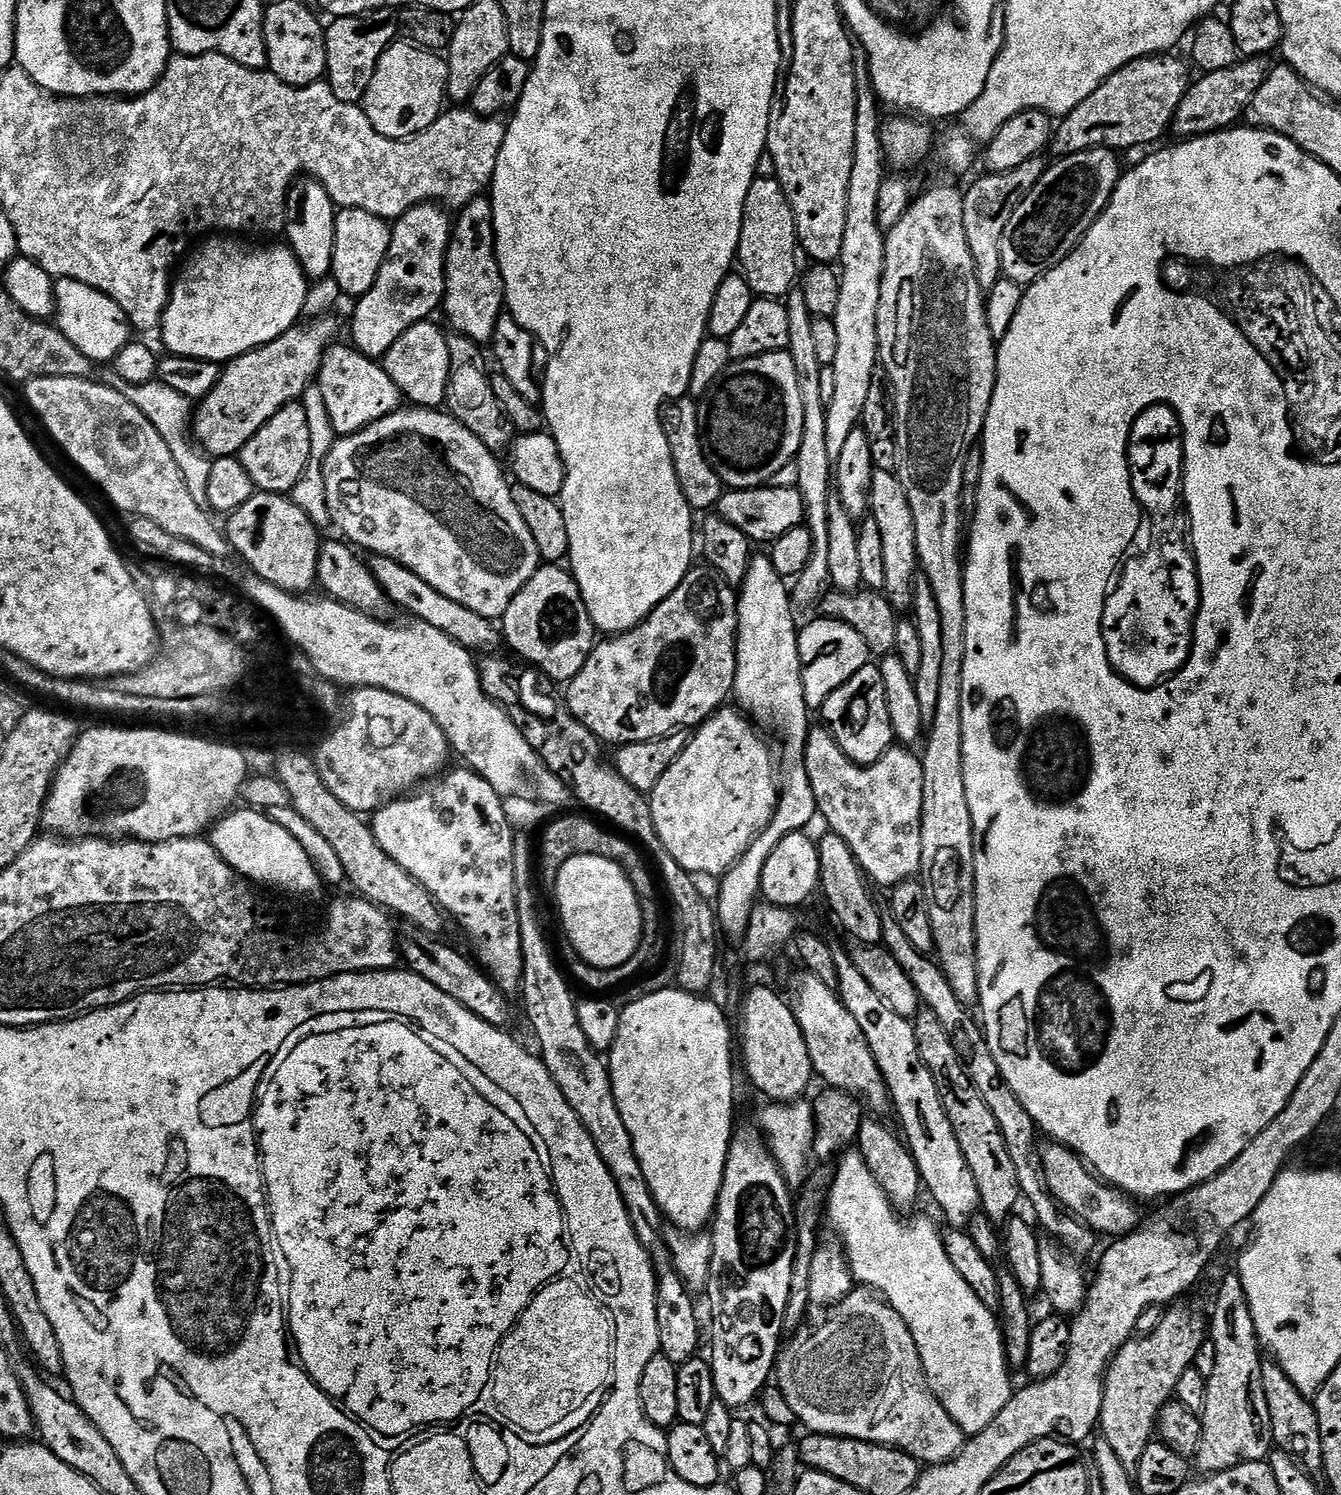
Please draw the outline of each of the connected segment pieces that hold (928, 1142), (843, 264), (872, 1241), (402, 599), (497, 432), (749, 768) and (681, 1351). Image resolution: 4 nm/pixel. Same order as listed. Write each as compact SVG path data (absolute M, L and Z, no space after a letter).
M836 946L832 953L834 966L838 969L836 991L854 1022L858 1022L862 1034L866 1034L874 1062L878 1062L878 1070L892 1098L892 1108L900 1115L899 1127L920 1171L923 1187L927 1195L929 1192L936 1199L941 1214L952 1223L949 1225L953 1229L967 1229L971 1219L981 1211L978 1186L974 1183L974 1174L970 1174L970 1166L966 1166L958 1138L954 1138L954 1126L950 1126L950 1118L946 1118L938 1086L934 1086L934 1074L930 1074L926 1062L922 1062L922 1054L918 1054L916 1025L909 1017L894 1014L894 1010L878 998L847 951Z
M862 51L856 54L856 117L854 118L854 170L850 170L850 194L848 195L848 214L846 216L846 234L842 242L842 254L838 261L840 271L840 285L842 286L842 294L838 294L838 310L834 317L836 329L838 330L838 355L834 358L834 362L830 365L835 375L835 393L833 400L827 404L828 413L826 414L826 447L830 449L830 458L833 462L842 454L845 443L850 439L850 433L863 421L864 411L866 410L866 398L870 395L870 382L874 378L874 374L878 370L878 361L880 359L880 347L878 346L878 306L882 298L882 274L886 266L886 242L884 237L886 229L878 222L878 194L882 191L886 179L886 157L884 155L884 147L882 146L882 138L880 137L880 129L882 127L882 105L876 98L874 90L874 82L870 78L870 70L868 69L868 56Z
M848 1155L843 1157L844 1165L837 1170L832 1186L830 1184L827 1189L827 1223L832 1223L834 1231L841 1232L836 1234L842 1237L844 1250L850 1254L853 1277L858 1278L861 1285L874 1286L875 1291L882 1294L893 1308L900 1310L902 1322L906 1322L916 1333L918 1354L922 1356L928 1385L938 1402L942 1402L946 1414L954 1418L965 1437L982 1434L982 1430L986 1430L986 1426L990 1426L990 1422L1006 1410L1014 1391L1013 1373L1004 1357L1004 1333L998 1330L997 1317L990 1314L990 1309L981 1302L978 1294L974 1294L956 1274L942 1243L941 1229L932 1228L928 1220L912 1220L909 1224L900 1220L904 1219L901 1213L893 1209L890 1198L877 1188L874 1174L868 1172L859 1155Z
M373 555L367 561L368 569L374 574L374 578L378 582L378 586L384 593L388 595L389 600L397 609L405 608L410 615L421 624L429 624L434 626L434 630L442 630L442 634L446 634L454 642L458 642L462 647L469 650L477 650L476 648L488 648L484 650L492 650L496 643L501 643L502 632L493 621L482 618L482 614L474 614L474 610L466 610L466 606L458 606L458 602L454 602L450 598L446 598L442 594L438 594L438 590L434 590L434 586L430 586L430 582L422 582L422 578L418 578L418 574L414 574L406 566L402 566L402 562L394 562L394 558L386 558L385 556Z
M459 334L448 336L448 349L450 350L450 378L448 379L447 411L458 422L462 422L462 426L466 426L466 430L470 430L470 434L477 436L490 451L500 454L503 453L503 448L504 451L511 449L518 433L514 425L509 422L506 413L502 410L502 406L498 402L498 394L494 394L490 372L484 369L485 349L477 344L476 341Z
M721 707L691 733L682 754L678 754L666 774L658 778L650 793L652 817L656 820L662 846L678 866L697 877L720 878L733 868L744 851L768 829L782 795L781 781L780 784L776 781L776 760L767 742L760 737L761 729L743 711L728 707Z
M524 854L517 855L516 909L524 963L518 992L519 995L524 995L524 1012L528 1015L528 1024L532 1027L537 1042L540 1043L540 1059L543 1060L550 1078L554 1078L558 1090L562 1090L562 1098L570 1102L570 1110L574 1110L582 1126L586 1126L586 1134L594 1138L594 1146L598 1146L598 1154L602 1162L606 1162L606 1170L610 1170L618 1186L618 1194L622 1194L622 1202L630 1214L634 1234L638 1234L638 1242L642 1242L642 1246L648 1251L648 1257L652 1259L652 1268L656 1272L660 1352L679 1366L699 1353L698 1314L688 1288L680 1277L681 1269L672 1255L669 1241L664 1241L666 1217L658 1202L654 1202L654 1194L650 1194L650 1182L646 1182L646 1174L642 1174L642 1162L638 1162L638 1154L634 1154L630 1130L626 1130L626 1122L622 1122L622 1114L618 1114L618 1102L614 1098L612 1076L608 1072L607 1063L586 1038L582 1022L578 1022L578 1000L577 997L572 997L573 985L565 969L556 965L552 948L540 929L540 916L536 913L535 884L536 876L532 873L531 858Z

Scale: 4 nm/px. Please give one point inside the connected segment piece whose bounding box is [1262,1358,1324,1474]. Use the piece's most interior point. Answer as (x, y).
(1293, 1418)

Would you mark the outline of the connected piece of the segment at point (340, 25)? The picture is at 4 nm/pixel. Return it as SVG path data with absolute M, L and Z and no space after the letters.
M379 8L373 12L363 12L357 16L337 16L327 25L324 37L326 38L326 83L330 90L334 90L334 98L342 98L342 102L360 104L366 90L370 90L370 78L374 78L374 70L382 58L384 51L397 43L398 33L401 31L400 17L393 9Z

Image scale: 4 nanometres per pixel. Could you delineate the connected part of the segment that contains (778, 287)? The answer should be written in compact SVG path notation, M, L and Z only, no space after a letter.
M756 179L746 194L738 253L739 271L747 278L753 297L784 298L797 287L796 252L798 256L794 214L779 180Z

